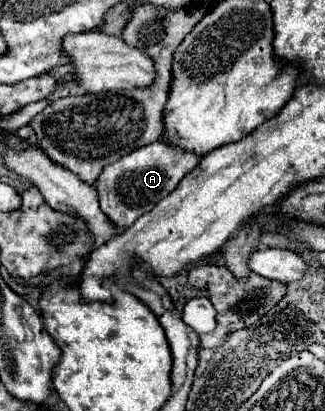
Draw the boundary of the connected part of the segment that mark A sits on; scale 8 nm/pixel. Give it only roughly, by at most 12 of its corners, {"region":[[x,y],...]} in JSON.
{"region":[[154,142],[108,164],[102,212],[122,228],[164,200],[202,156]]}

